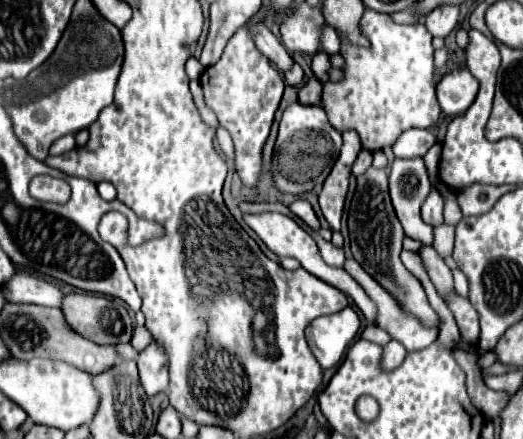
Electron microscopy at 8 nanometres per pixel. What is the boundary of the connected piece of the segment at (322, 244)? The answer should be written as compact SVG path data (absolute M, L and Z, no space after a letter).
M305 226L305 230L307 230L307 232L313 236L313 240L317 242L319 254L321 254L321 258L325 260L325 264L335 266L335 268L343 268L343 264L345 264L345 252L343 252L343 248L335 248L331 242L323 240L321 234L315 232L315 230L311 230L309 226Z

